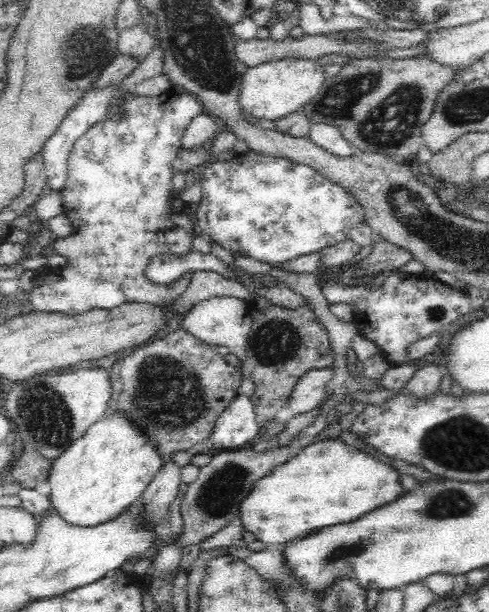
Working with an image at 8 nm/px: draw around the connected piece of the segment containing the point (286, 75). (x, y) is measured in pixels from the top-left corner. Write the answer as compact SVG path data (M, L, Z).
M286 58L251 66L243 74L239 96L237 96L237 105L239 105L239 109L245 119L253 123L259 120L280 121L303 110L302 108L319 94L325 77L324 67L316 61Z

